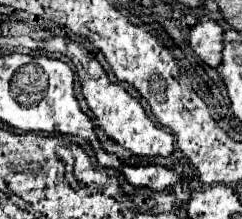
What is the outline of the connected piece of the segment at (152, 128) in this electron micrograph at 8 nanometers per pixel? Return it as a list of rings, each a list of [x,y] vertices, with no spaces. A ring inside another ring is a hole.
[[[20,36],[16,38],[16,46],[24,46],[30,50],[42,50],[48,54],[60,54],[66,56],[74,62],[76,66],[76,74],[82,82],[82,96],[88,104],[88,108],[92,110],[92,114],[96,116],[96,124],[108,134],[108,138],[112,138],[114,142],[118,142],[120,146],[124,146],[126,150],[134,152],[136,156],[172,156],[174,152],[174,136],[162,128],[156,128],[156,124],[146,116],[142,104],[132,98],[120,84],[112,84],[104,72],[104,68],[100,66],[100,62],[82,46],[76,44],[68,38],[60,38],[54,36],[52,40],[32,40],[30,36]]]

